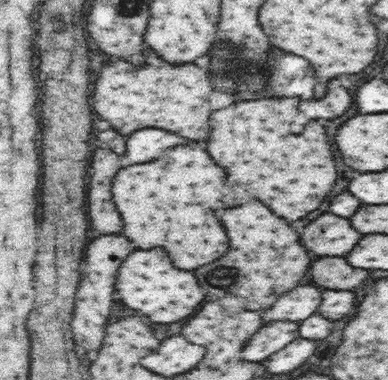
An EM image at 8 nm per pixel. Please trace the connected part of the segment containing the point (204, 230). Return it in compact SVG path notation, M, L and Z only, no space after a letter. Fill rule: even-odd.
M183 144L169 148L169 164L133 164L121 168L113 180L113 202L123 218L123 234L141 250L161 246L169 252L177 268L195 270L201 264L209 264L221 258L229 240L219 224L219 218L207 204L185 204L185 194L193 192L193 186L203 186L209 178L225 178L203 150L201 144Z

